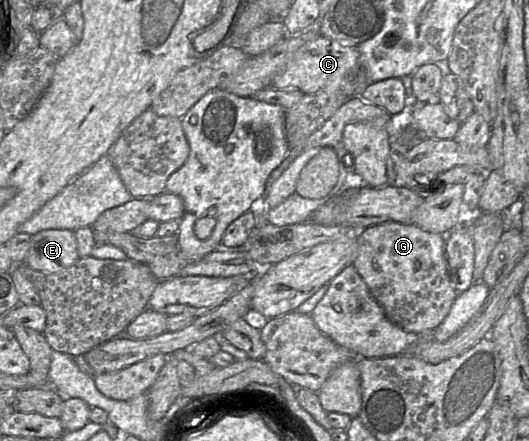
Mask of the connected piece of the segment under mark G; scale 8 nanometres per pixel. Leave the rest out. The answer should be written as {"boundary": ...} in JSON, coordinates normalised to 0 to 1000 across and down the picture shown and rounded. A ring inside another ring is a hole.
{"boundary":[[[730,503],[682,522],[675,542],[677,574],[667,601],[735,726],[769,753],[817,753],[847,714],[866,671],[849,626],[841,535],[803,524],[783,508]]]}

